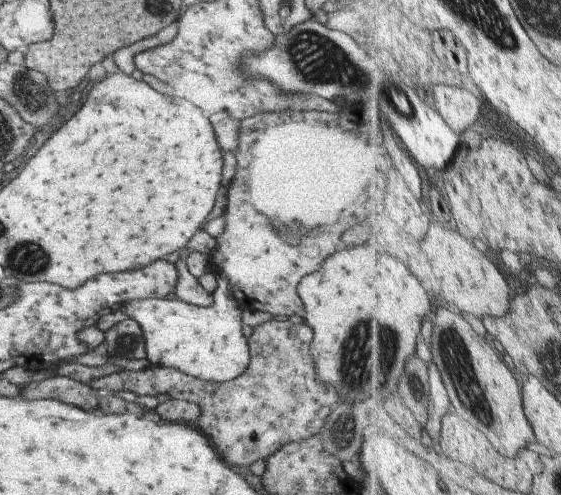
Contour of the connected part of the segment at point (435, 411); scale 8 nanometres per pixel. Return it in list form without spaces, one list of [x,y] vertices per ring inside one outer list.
[[[434,360],[428,363],[428,375],[430,394],[428,400],[428,420],[425,429],[432,440],[432,448],[435,452],[444,454],[440,444],[443,430],[442,422],[443,416],[451,408],[451,398],[449,398],[449,390],[445,386],[443,374],[441,374],[441,370],[439,370],[439,366],[437,366]]]

